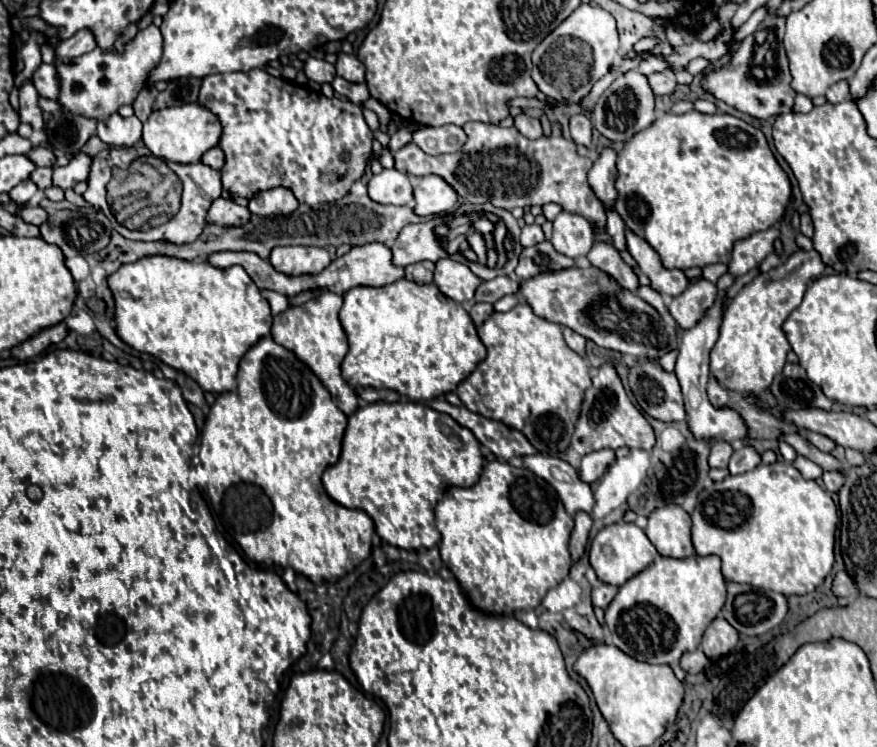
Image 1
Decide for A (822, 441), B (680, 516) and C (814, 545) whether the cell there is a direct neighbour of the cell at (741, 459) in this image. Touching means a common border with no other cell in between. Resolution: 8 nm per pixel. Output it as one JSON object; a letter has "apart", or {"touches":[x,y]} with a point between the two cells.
{"A":"apart","B":"apart","C":{"touches":[746,471]}}

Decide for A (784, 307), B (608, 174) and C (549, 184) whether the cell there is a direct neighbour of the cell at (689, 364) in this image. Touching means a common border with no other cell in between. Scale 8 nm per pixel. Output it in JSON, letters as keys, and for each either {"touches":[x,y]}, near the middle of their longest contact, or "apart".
{"A":{"touches":[715,341]},"B":"apart","C":"apart"}

